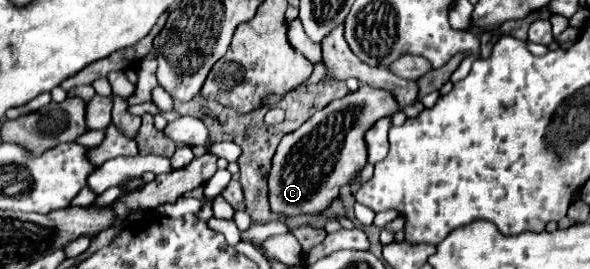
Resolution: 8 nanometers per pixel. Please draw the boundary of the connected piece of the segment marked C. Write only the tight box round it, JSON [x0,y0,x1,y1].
[267,86,397,216]

